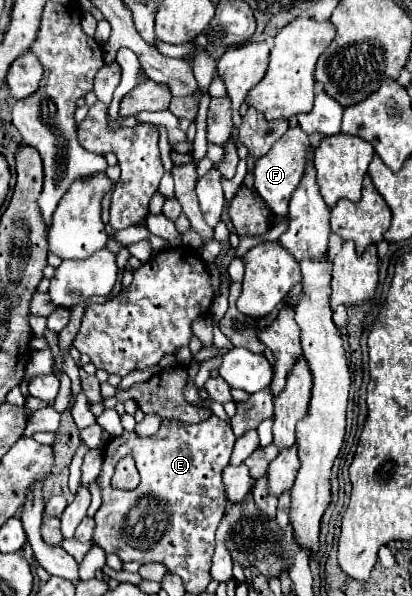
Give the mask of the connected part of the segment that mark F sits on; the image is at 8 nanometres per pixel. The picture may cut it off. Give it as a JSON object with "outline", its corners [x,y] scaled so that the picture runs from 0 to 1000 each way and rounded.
{"outline":[[[711,213],[677,237],[667,237],[667,243],[653,250],[653,257],[643,257],[638,263],[629,263],[619,270],[619,287],[614,287],[619,317],[667,361],[682,361],[682,364],[697,361],[697,344],[701,344],[706,324],[731,307],[745,247],[755,247],[755,230],[745,223],[735,223],[726,213]]]}

